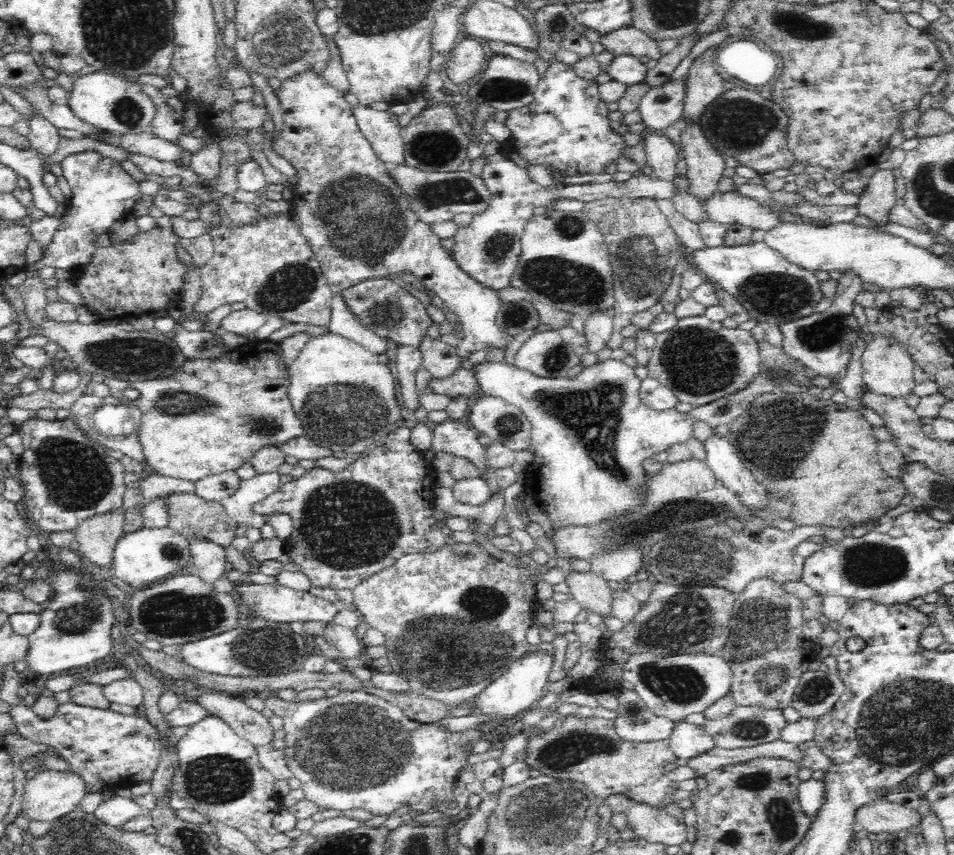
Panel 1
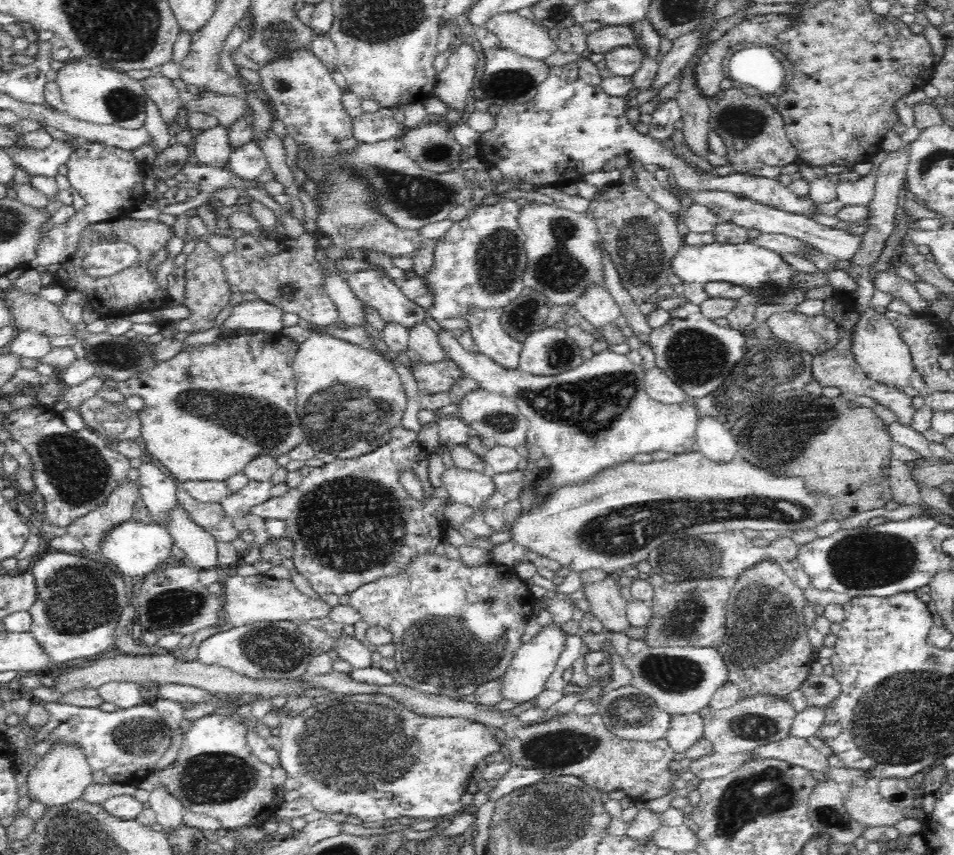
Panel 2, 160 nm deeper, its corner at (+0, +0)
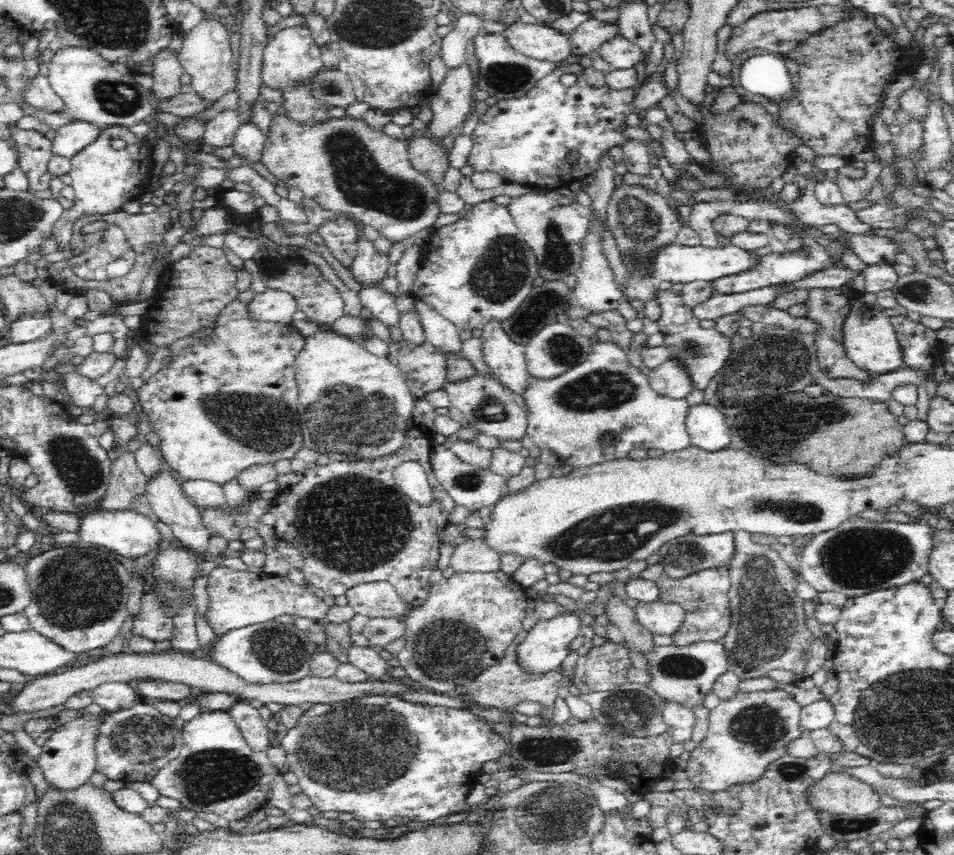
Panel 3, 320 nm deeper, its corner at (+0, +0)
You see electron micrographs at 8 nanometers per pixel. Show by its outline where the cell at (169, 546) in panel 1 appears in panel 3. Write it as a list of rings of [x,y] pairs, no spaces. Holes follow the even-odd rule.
[[[96,507],[95,509],[84,510],[78,516],[82,517],[81,529],[78,532],[82,545],[89,544],[108,548],[126,560],[140,560],[148,552],[158,552],[158,546],[162,542],[162,535],[156,529],[156,523],[133,510],[112,514],[97,510]]]

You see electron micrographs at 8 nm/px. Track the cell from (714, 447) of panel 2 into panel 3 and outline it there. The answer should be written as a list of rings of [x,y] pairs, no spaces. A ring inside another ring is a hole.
[[[704,403],[692,406],[686,425],[693,446],[708,452],[729,448],[730,428],[717,408]]]

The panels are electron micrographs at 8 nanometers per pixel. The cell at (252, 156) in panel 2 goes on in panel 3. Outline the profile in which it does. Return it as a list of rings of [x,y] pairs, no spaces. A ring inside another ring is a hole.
[[[253,123],[241,124],[236,131],[232,145],[236,156],[242,160],[242,164],[258,164],[262,160],[262,150],[264,150],[266,139],[260,129]]]

